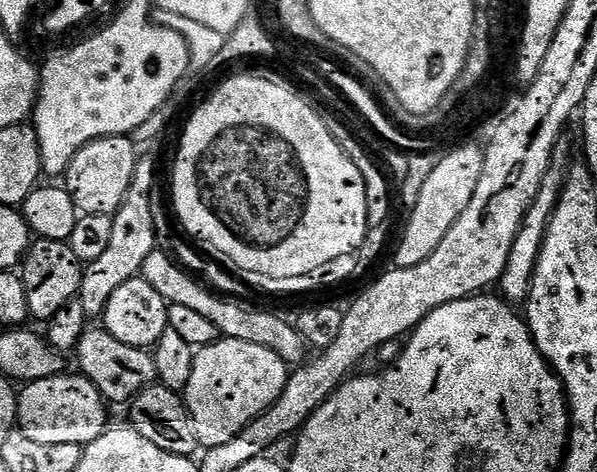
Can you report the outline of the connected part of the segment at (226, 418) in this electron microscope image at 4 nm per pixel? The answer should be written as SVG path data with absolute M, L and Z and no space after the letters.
M226 337L213 345L208 345L205 349L196 350L191 383L185 389L183 396L195 423L198 442L205 449L231 443L231 439L235 439L239 431L247 428L259 414L273 406L275 399L279 399L290 372L290 366L285 364L282 357L275 355L275 351L259 347L255 343L243 343L239 339Z

